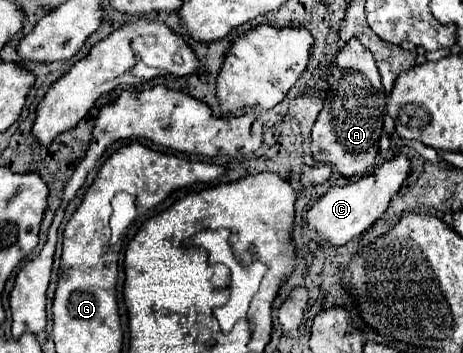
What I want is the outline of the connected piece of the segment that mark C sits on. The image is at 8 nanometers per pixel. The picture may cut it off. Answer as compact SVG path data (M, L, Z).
M397 153L393 159L383 161L371 175L365 175L357 181L351 181L343 187L331 187L309 211L307 211L307 221L309 227L319 231L327 241L333 245L345 245L353 237L361 235L367 231L389 207L393 195L401 189L403 181L411 173L411 163L403 153Z

